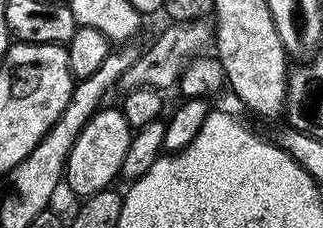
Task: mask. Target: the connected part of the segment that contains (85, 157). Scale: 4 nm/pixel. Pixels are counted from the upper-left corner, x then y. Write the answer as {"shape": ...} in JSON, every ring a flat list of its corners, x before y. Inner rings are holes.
{"shape":[[102,106,87,121,87,125,79,133,75,145,71,145,71,153,65,162,64,186,70,187,77,197,94,195,100,191,108,191,118,181,123,169,123,159,128,146,134,137,134,128,129,126,127,117,116,106]]}

